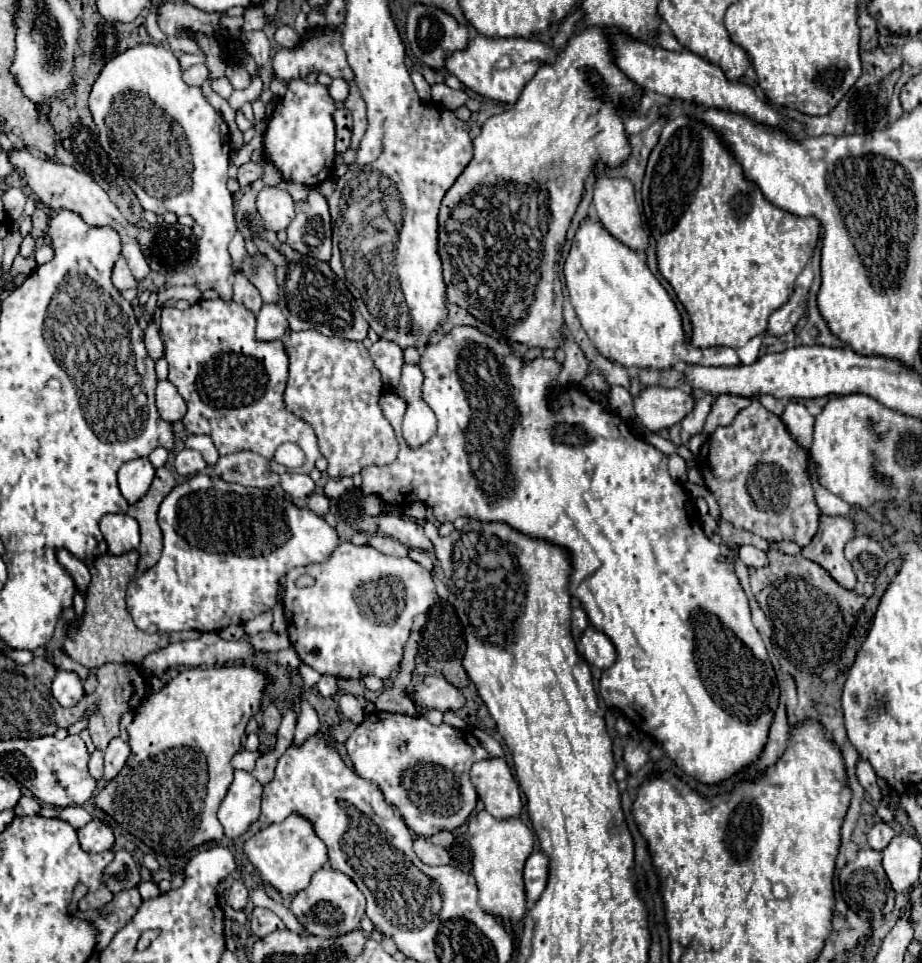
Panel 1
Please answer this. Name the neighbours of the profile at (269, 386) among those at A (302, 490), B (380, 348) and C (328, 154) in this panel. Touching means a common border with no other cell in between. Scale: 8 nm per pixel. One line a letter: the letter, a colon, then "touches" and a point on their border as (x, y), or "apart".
A: touches (299, 473)
B: apart
C: apart

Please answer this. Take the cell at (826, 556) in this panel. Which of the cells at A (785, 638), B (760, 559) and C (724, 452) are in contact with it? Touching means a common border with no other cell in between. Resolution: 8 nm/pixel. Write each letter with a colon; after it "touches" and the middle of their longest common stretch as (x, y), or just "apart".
A: touches (826, 571)
B: apart
C: touches (816, 532)

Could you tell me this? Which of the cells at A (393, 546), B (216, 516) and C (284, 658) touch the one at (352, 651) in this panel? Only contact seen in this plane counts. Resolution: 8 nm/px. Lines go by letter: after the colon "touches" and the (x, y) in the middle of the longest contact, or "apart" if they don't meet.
A: touches (386, 553)
B: touches (305, 565)
C: touches (297, 653)

